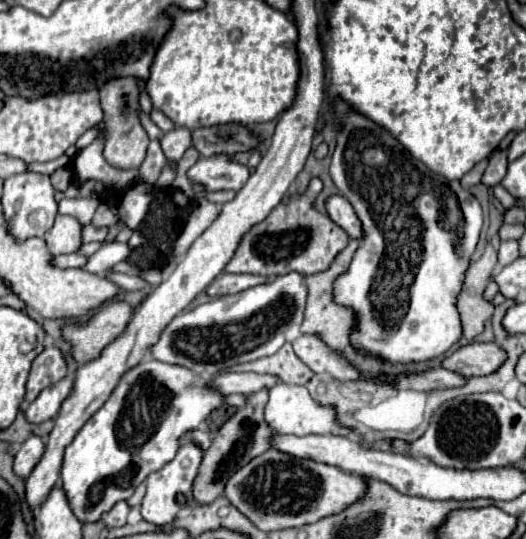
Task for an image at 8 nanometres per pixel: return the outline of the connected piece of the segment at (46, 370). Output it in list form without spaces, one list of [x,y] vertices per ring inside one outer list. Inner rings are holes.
[[[56,347],[44,349],[32,361],[32,369],[30,369],[30,375],[28,375],[28,381],[26,381],[24,409],[26,409],[28,403],[32,403],[32,399],[36,399],[36,395],[44,387],[60,381],[62,377],[66,377],[66,361],[64,361],[64,355]]]

